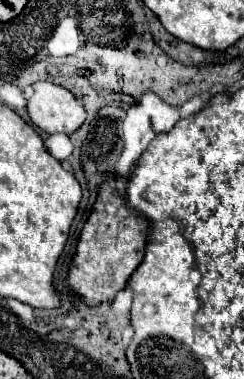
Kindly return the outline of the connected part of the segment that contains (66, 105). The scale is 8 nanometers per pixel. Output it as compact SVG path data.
M35 82L33 96L27 100L27 114L31 122L47 134L71 134L83 120L83 104L63 86L53 82Z

